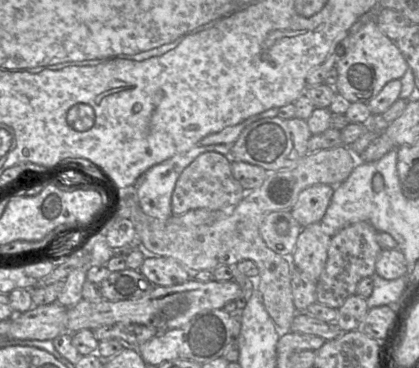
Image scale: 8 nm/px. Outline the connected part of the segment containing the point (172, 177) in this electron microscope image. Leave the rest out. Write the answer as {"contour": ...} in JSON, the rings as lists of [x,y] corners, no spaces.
{"contour":[[[196,145],[188,151],[176,154],[152,166],[135,183],[135,196],[142,211],[160,221],[167,221],[173,215],[171,198],[183,170],[205,152],[218,152],[229,156],[230,146]]]}

